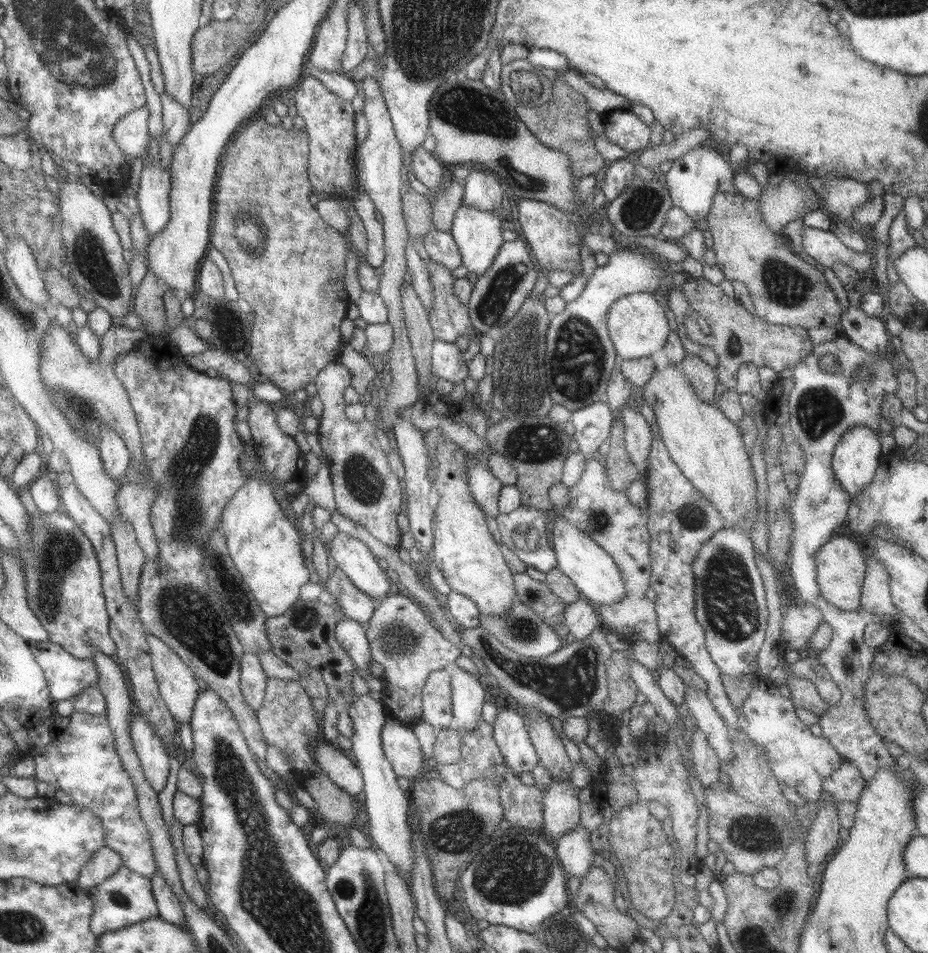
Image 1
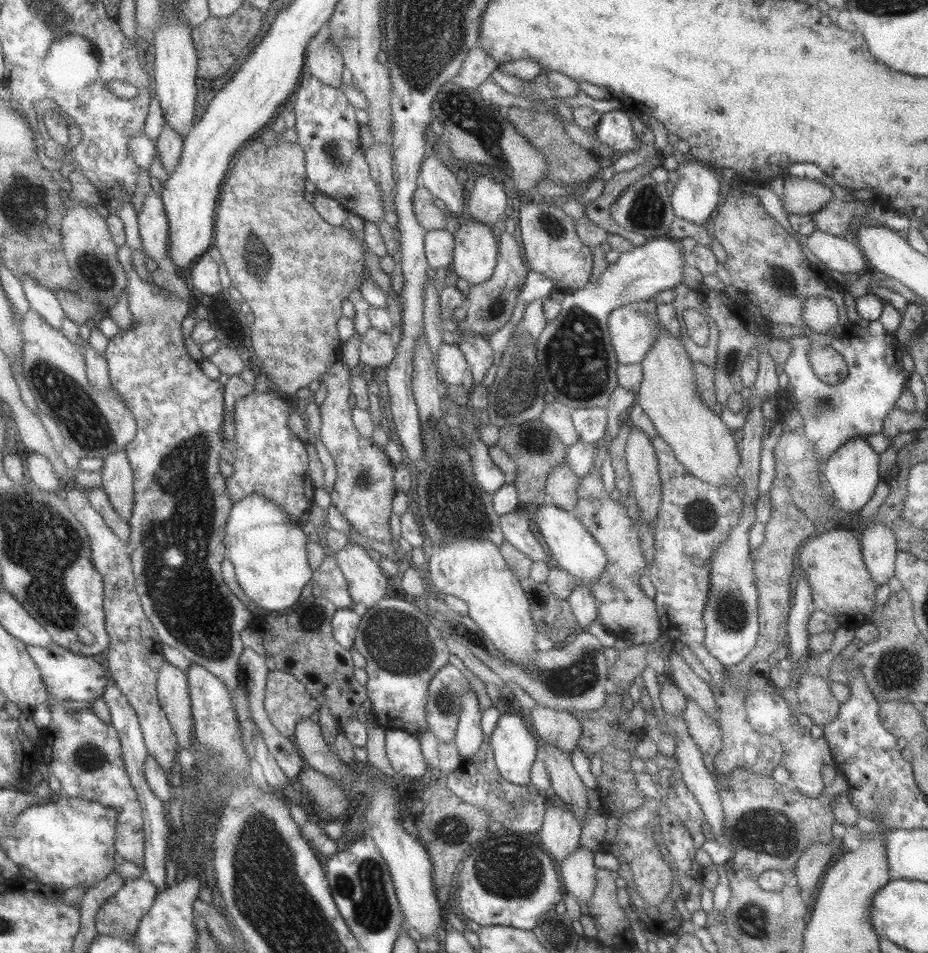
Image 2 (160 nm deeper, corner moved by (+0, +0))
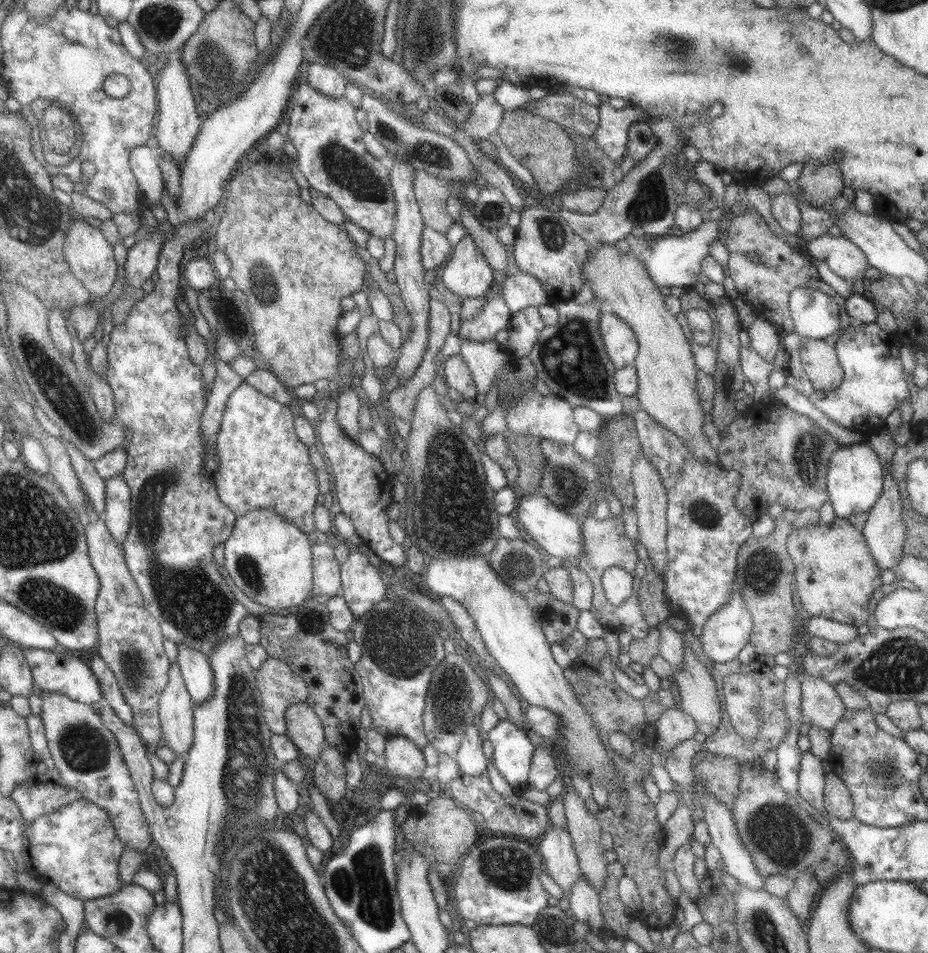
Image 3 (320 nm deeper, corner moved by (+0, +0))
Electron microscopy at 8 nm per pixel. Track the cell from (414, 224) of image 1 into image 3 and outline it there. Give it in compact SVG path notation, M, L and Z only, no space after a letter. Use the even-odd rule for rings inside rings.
M416 171L413 176L414 198L418 204L422 222L439 234L445 234L451 223L455 222L445 211L445 200L450 197L451 183L427 172Z

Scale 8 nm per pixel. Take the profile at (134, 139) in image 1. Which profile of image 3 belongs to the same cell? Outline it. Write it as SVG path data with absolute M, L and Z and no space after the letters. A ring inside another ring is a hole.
M145 145L137 146L129 153L131 173L137 180L140 196L144 198L147 207L161 200L164 189L157 154L157 149L147 148Z

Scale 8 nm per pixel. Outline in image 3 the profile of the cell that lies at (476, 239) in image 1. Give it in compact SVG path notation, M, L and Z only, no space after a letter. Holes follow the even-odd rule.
M463 236L452 248L443 264L441 282L459 298L483 298L493 282L495 272L477 251L473 239Z

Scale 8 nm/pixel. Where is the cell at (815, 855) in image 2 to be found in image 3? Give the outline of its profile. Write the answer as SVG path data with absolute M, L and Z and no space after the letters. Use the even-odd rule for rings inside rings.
M801 873L797 879L793 879L793 888L784 898L789 910L802 924L806 924L809 919L809 906L817 890L819 890L819 883L815 881L815 875Z

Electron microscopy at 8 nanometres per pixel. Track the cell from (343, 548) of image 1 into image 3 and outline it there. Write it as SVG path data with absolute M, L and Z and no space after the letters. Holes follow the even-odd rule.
M361 551L349 553L340 564L341 596L355 618L383 600L387 586L380 573Z

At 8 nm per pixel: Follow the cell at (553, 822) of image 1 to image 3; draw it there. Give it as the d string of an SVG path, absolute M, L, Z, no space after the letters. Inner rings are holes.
M550 825L537 841L536 848L541 855L545 873L563 893L558 899L558 907L567 911L570 890L581 874L571 837L565 829Z

